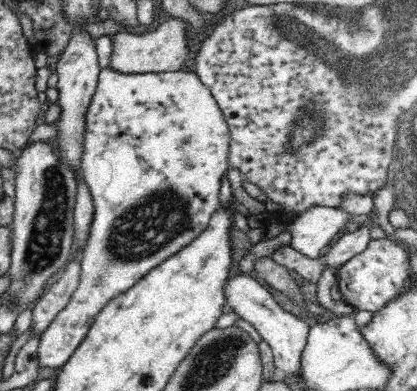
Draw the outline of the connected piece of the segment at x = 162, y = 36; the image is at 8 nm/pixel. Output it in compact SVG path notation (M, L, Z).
M174 18L160 24L155 31L142 35L125 30L106 33L112 45L108 68L120 72L121 75L170 73L174 70L185 69L184 61L188 59L188 41L184 36L184 29L191 29L187 21Z

